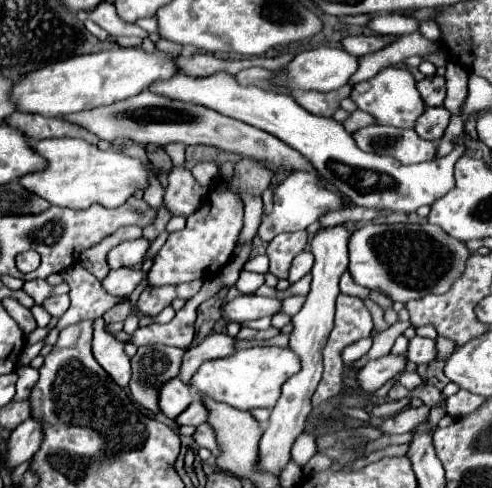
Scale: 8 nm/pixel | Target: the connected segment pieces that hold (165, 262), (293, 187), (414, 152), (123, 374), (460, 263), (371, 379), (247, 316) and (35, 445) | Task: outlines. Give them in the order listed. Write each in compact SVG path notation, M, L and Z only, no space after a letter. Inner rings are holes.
M217 186L213 188L209 194L207 194L207 200L203 202L203 206L199 208L199 212L195 212L193 216L187 218L187 226L179 232L173 232L169 234L167 242L163 244L163 248L159 250L159 254L155 256L155 262L149 270L149 286L163 286L163 284L181 284L181 282L191 282L191 280L197 280L203 276L215 276L221 272L221 268L233 258L233 250L235 250L235 244L239 240L239 234L243 230L243 200L227 190L225 186Z
M291 172L277 188L273 194L273 210L271 214L261 222L259 226L259 238L269 242L275 238L275 234L279 232L297 232L297 230L305 230L309 224L319 222L321 216L325 216L327 212L335 212L335 210L343 210L347 206L347 200L339 194L333 192L329 188L323 186L321 178L313 172Z
M365 126L353 134L359 148L373 154L387 154L403 164L417 164L437 158L437 144L423 140L415 130L393 126Z
M98 318L93 326L92 352L99 366L121 386L125 388L131 378L131 364L129 356L125 354L125 344L119 342L115 336L107 336L103 318Z
M367 224L355 230L349 238L349 274L355 284L383 292L391 300L403 304L427 294L445 294L451 288L453 280L457 280L465 270L467 258L469 252L465 244L459 244L459 240L445 236L441 228L435 228L431 224L423 224L423 252L421 224Z
M387 354L381 356L377 360L369 360L361 370L359 370L359 384L363 390L367 390L369 394L373 394L375 390L379 390L385 382L389 382L391 378L399 376L407 366L407 358L405 356L397 356L397 354Z
M245 294L227 302L227 316L231 322L249 322L263 316L273 316L281 310L279 298L267 298L257 294Z
M29 416L29 420L19 424L19 428L11 432L7 448L7 466L15 468L33 458L35 452L41 448L41 442L43 442L43 424L41 420Z

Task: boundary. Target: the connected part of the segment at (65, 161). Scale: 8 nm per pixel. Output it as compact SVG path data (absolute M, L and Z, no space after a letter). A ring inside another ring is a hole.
M79 138L39 140L31 142L31 148L47 162L47 166L21 176L19 184L53 206L81 210L97 202L105 208L117 208L125 204L135 190L147 188L147 166L135 158L123 156L121 152L101 152L97 146L91 146Z

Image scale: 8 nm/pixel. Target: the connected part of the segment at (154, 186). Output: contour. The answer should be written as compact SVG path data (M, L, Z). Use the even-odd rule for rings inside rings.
M150 173L148 178L149 187L144 191L143 200L156 210L159 209L163 203L164 189L162 188L158 177Z

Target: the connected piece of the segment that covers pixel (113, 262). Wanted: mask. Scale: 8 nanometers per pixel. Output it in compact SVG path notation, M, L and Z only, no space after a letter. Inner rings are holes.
M145 238L139 240L129 240L129 242L121 242L119 246L111 248L107 254L107 264L111 270L117 268L133 268L139 266L143 260L143 254L147 252L151 242L147 242Z

